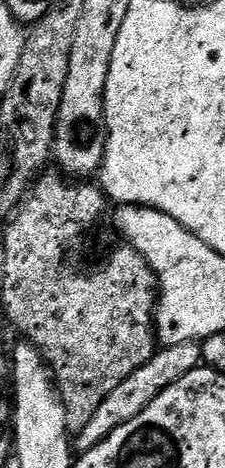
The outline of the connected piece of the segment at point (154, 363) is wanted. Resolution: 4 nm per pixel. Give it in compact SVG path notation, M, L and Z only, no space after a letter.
M195 341L179 343L175 347L158 348L157 352L153 354L153 358L147 363L143 363L143 367L139 367L139 371L135 371L135 375L127 375L127 379L123 379L123 383L119 383L119 387L115 387L115 391L111 391L111 395L107 395L107 399L103 399L103 403L99 403L99 411L95 411L95 415L91 415L87 427L83 427L83 431L76 434L76 448L84 451L95 447L100 441L106 441L111 435L111 431L115 431L115 427L135 419L135 415L139 415L139 411L146 409L151 403L151 399L155 399L155 395L159 395L159 391L171 387L171 383L175 383L175 379L183 379L183 375L198 368L202 361L201 345Z

